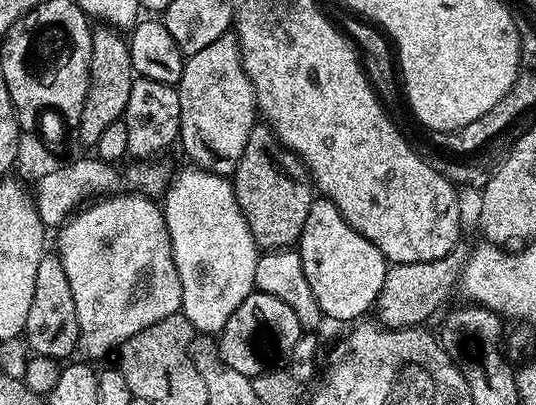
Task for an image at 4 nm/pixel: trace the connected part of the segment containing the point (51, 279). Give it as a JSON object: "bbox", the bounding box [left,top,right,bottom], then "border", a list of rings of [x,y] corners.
{"bbox":[24,254,80,361],"border":[[[46,254],[38,262],[38,274],[34,278],[34,302],[30,306],[30,318],[26,318],[24,336],[31,351],[38,356],[49,356],[63,361],[72,351],[77,351],[80,342],[80,322],[74,290],[70,286],[68,270],[56,254]]]}

